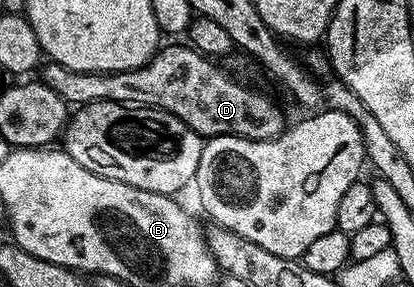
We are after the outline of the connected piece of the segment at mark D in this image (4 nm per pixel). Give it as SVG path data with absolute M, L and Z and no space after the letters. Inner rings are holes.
M170 42L167 46L159 47L158 51L154 53L154 56L148 61L142 68L136 70L124 70L123 72L77 72L76 70L68 70L64 66L50 62L41 69L42 76L40 76L41 83L47 84L52 90L56 90L56 94L60 94L60 98L65 100L67 105L81 106L84 104L91 104L97 100L111 100L117 104L133 104L140 108L159 108L164 110L168 114L172 114L176 118L180 118L180 122L184 122L192 130L196 130L196 134L203 138L209 138L212 136L235 136L236 138L248 138L249 140L271 140L279 136L281 132L286 131L288 127L288 119L284 113L278 109L278 104L270 96L265 96L262 92L257 92L254 88L245 88L238 80L233 80L224 69L221 68L221 63L215 62L211 57L203 56L202 53L197 52L195 48L191 48L189 43L186 42Z

